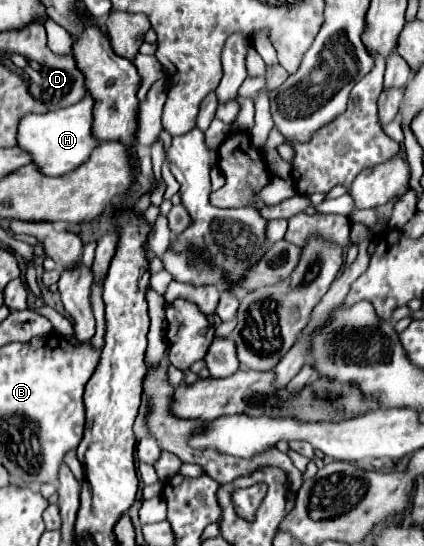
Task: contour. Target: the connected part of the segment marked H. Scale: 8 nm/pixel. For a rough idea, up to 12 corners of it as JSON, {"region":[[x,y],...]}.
{"region":[[94,100],[26,114],[16,146],[44,176],[88,160]]}

